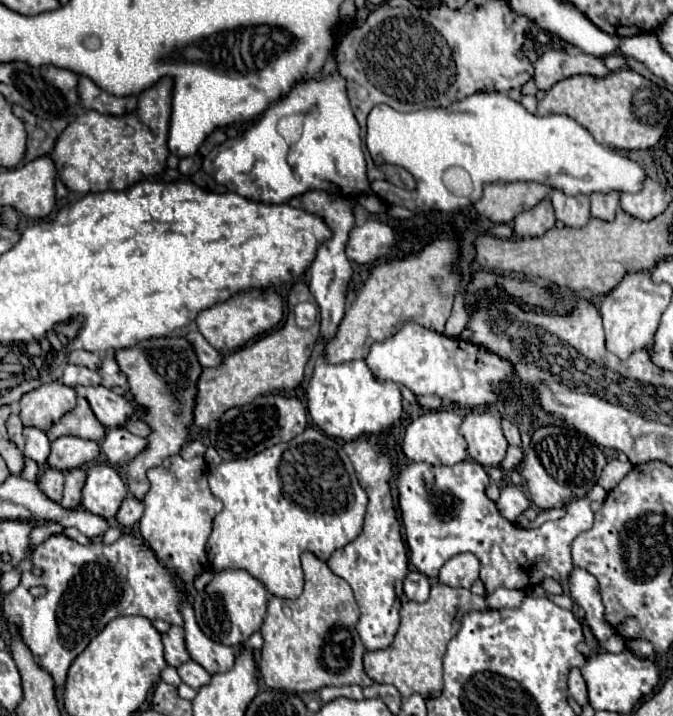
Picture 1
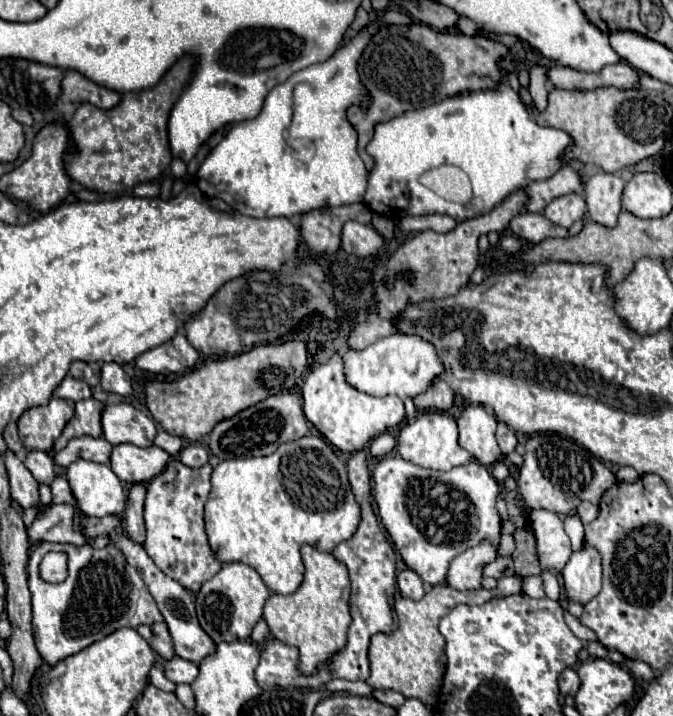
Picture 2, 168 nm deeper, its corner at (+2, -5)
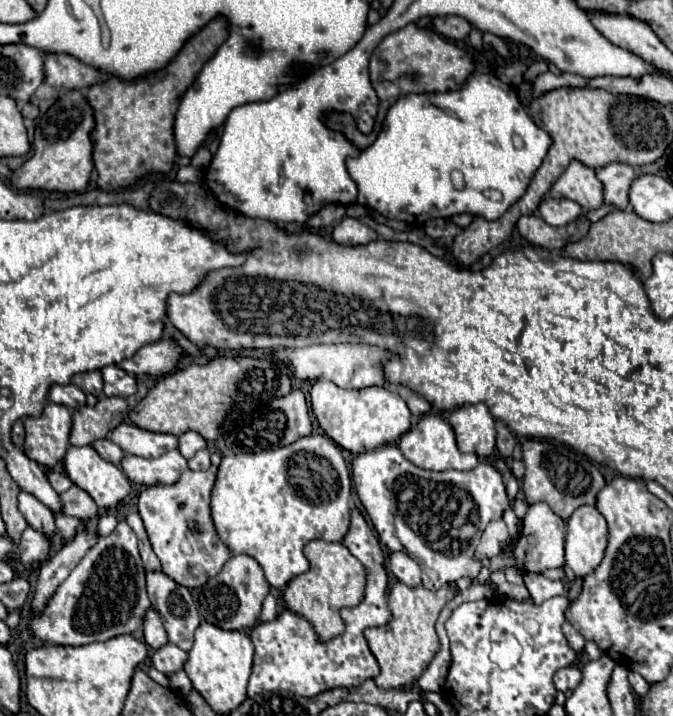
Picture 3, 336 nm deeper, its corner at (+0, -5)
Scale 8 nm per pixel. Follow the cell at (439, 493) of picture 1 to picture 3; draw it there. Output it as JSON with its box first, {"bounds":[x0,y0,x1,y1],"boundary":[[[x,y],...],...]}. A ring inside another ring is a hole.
{"bounds":[352,444,510,590],"boundary":[[[386,444],[360,454],[352,462],[352,478],[358,496],[390,552],[406,552],[422,568],[422,584],[438,590],[458,578],[476,578],[482,562],[474,558],[474,542],[490,520],[500,520],[502,510],[510,504],[500,472],[480,462],[474,470],[432,472],[408,462],[398,446]]]}

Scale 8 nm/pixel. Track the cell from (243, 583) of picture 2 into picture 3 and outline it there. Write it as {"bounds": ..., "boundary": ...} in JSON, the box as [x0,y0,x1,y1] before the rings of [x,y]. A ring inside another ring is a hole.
{"bounds":[202,554,270,632],"boundary":[[[236,554],[224,564],[222,572],[216,578],[212,578],[204,584],[204,588],[202,588],[202,594],[206,600],[204,618],[206,618],[206,622],[210,622],[222,630],[250,632],[258,624],[262,602],[268,592],[270,592],[270,584],[266,582],[260,564],[252,556]]]}

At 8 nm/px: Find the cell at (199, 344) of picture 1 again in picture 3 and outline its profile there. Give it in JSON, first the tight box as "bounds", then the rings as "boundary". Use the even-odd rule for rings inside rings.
{"bounds":[120,338,184,378],"boundary":[[[162,338],[154,344],[140,348],[132,358],[124,360],[120,366],[132,376],[150,374],[158,378],[158,376],[172,374],[182,358],[184,352],[178,346],[178,342],[174,338]]]}

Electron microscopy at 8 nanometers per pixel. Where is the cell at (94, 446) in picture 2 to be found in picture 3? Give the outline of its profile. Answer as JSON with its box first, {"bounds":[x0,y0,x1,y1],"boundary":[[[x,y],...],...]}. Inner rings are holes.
{"bounds":[92,438,124,464],"boundary":[[[104,438],[104,440],[96,440],[94,444],[92,444],[92,448],[104,458],[104,460],[108,460],[108,462],[112,462],[112,464],[120,464],[120,460],[122,460],[122,456],[124,456],[124,452],[116,446],[116,444],[112,444],[112,440],[108,440],[108,438]]]}

